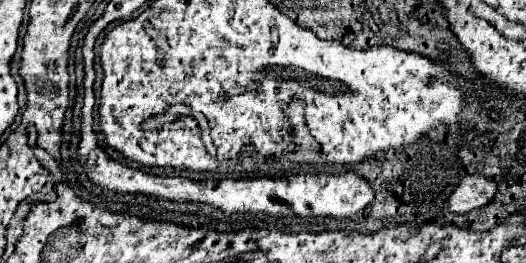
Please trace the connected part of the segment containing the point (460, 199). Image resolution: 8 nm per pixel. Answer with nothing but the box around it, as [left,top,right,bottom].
[449,175,495,215]

